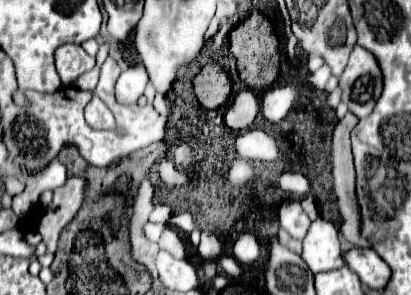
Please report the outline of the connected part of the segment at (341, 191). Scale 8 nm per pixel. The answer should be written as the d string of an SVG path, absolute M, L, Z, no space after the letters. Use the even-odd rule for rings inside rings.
M347 113L341 121L337 121L331 139L329 165L333 175L333 191L337 195L337 207L341 215L339 233L351 241L355 247L371 247L369 241L359 237L359 207L355 199L355 171L353 171L353 155L349 133L357 125L357 117Z

